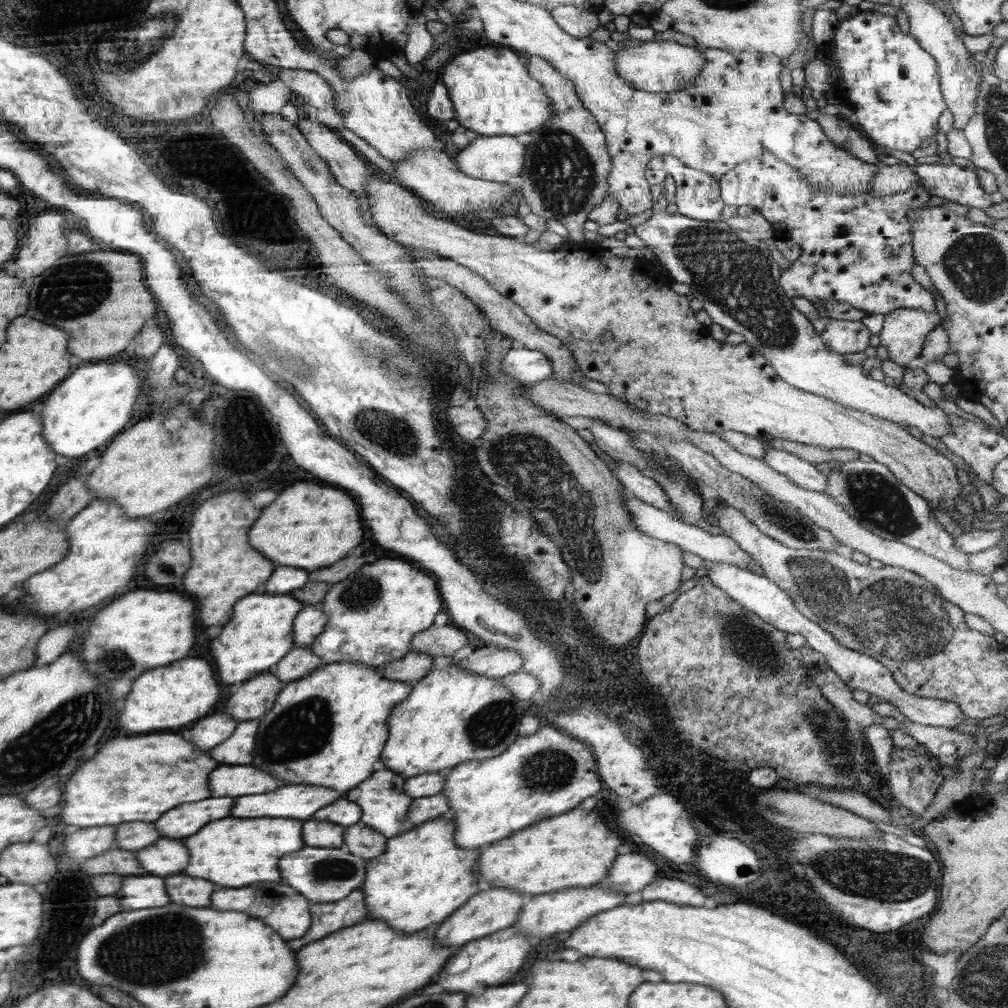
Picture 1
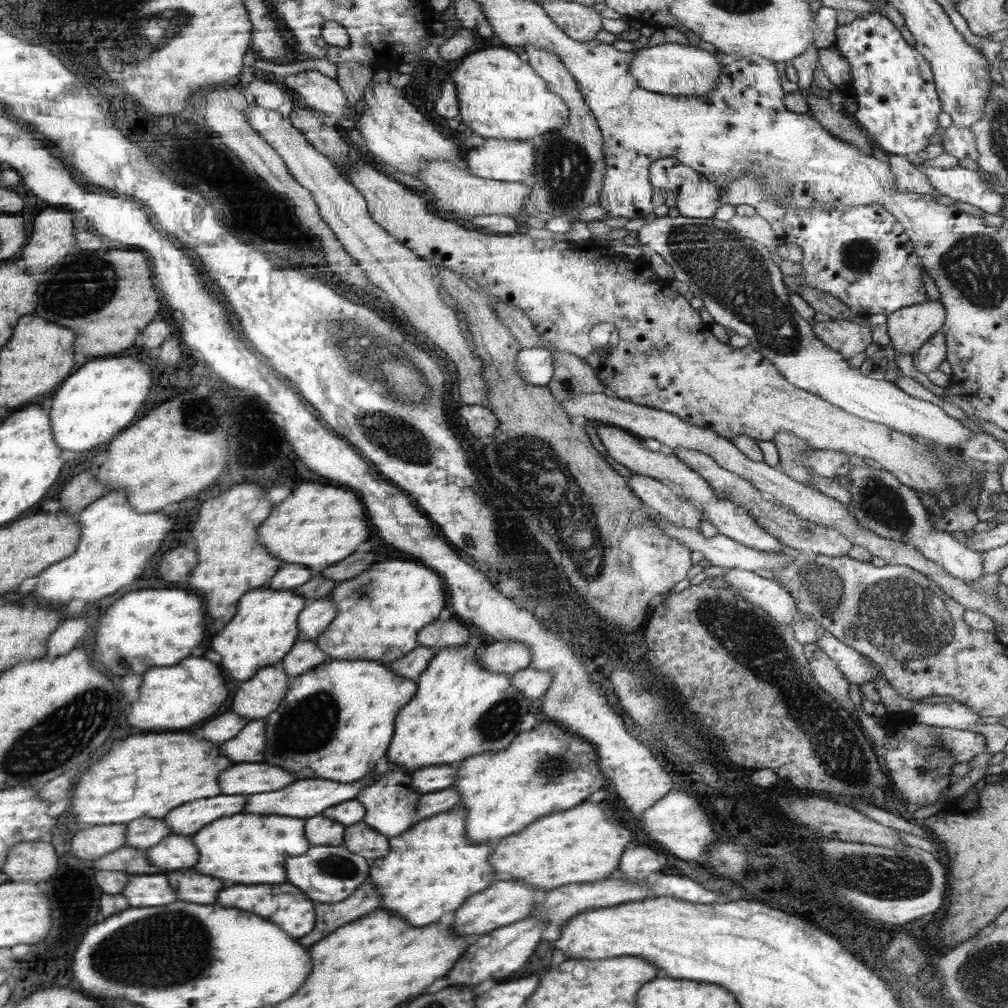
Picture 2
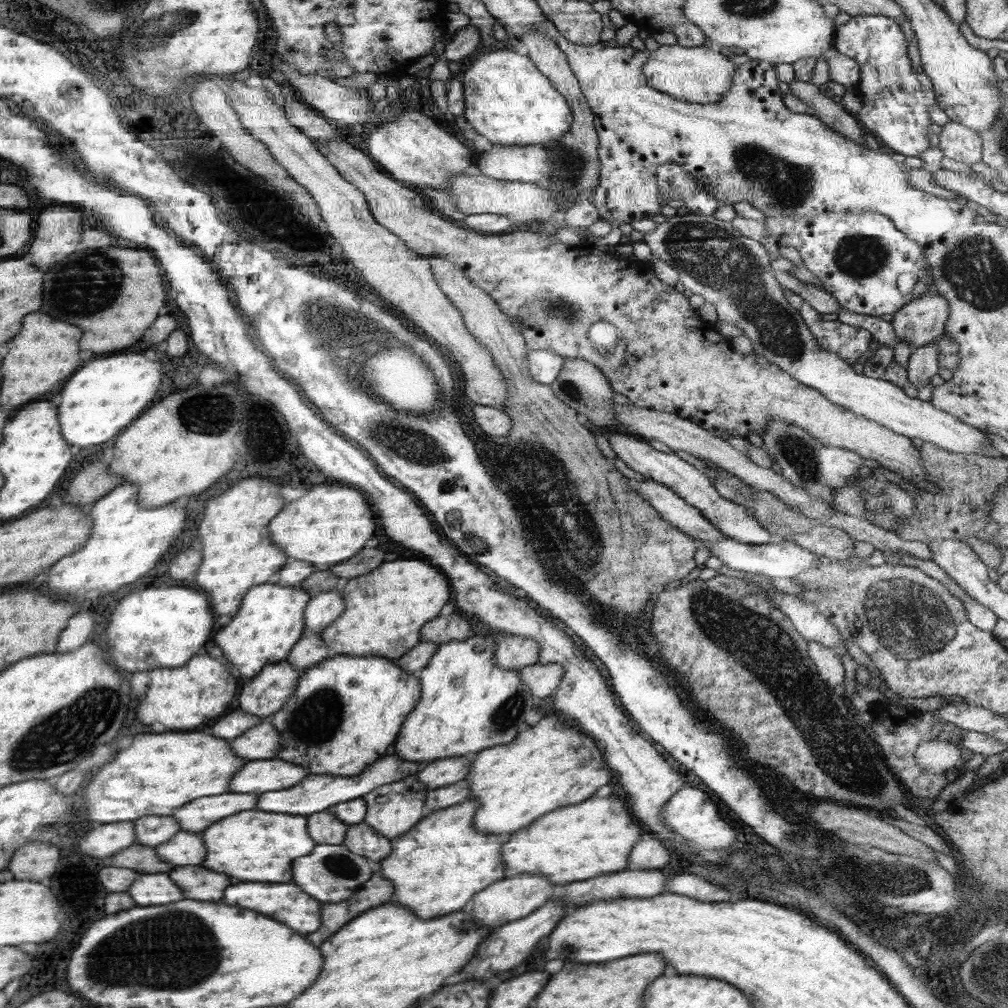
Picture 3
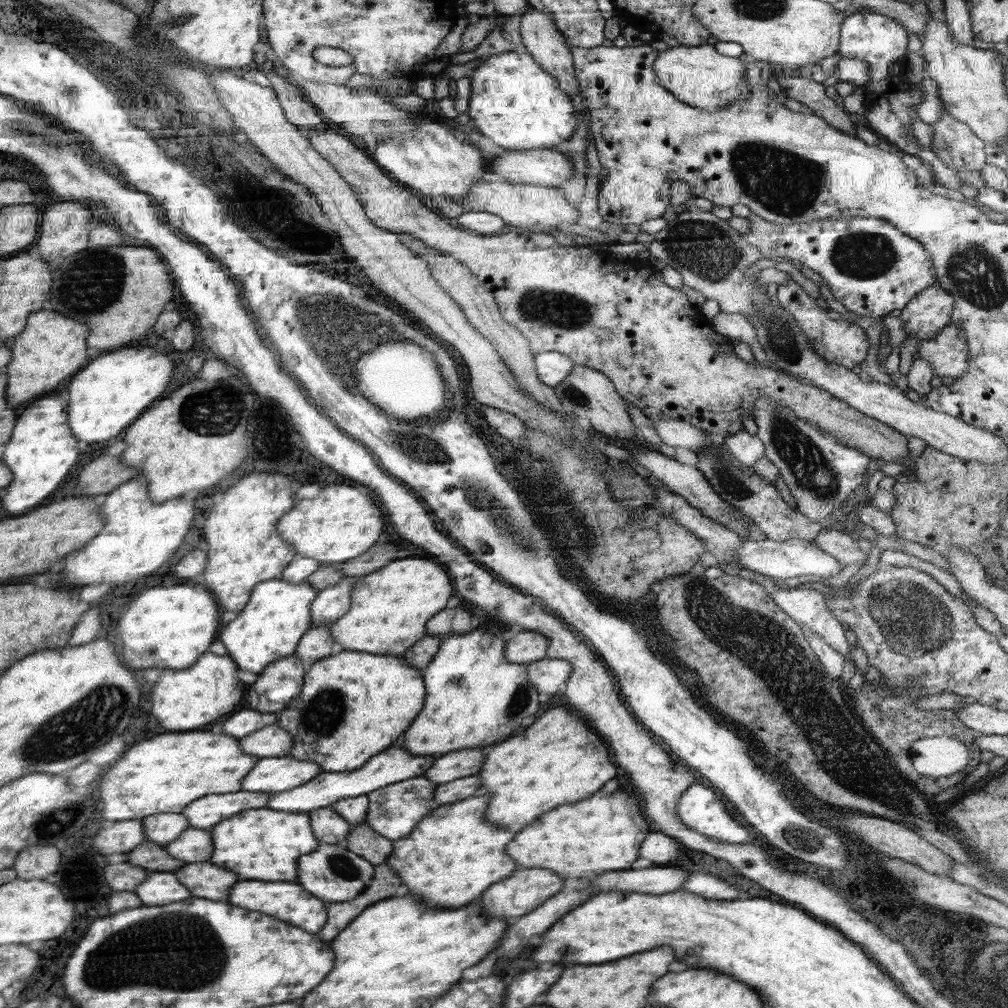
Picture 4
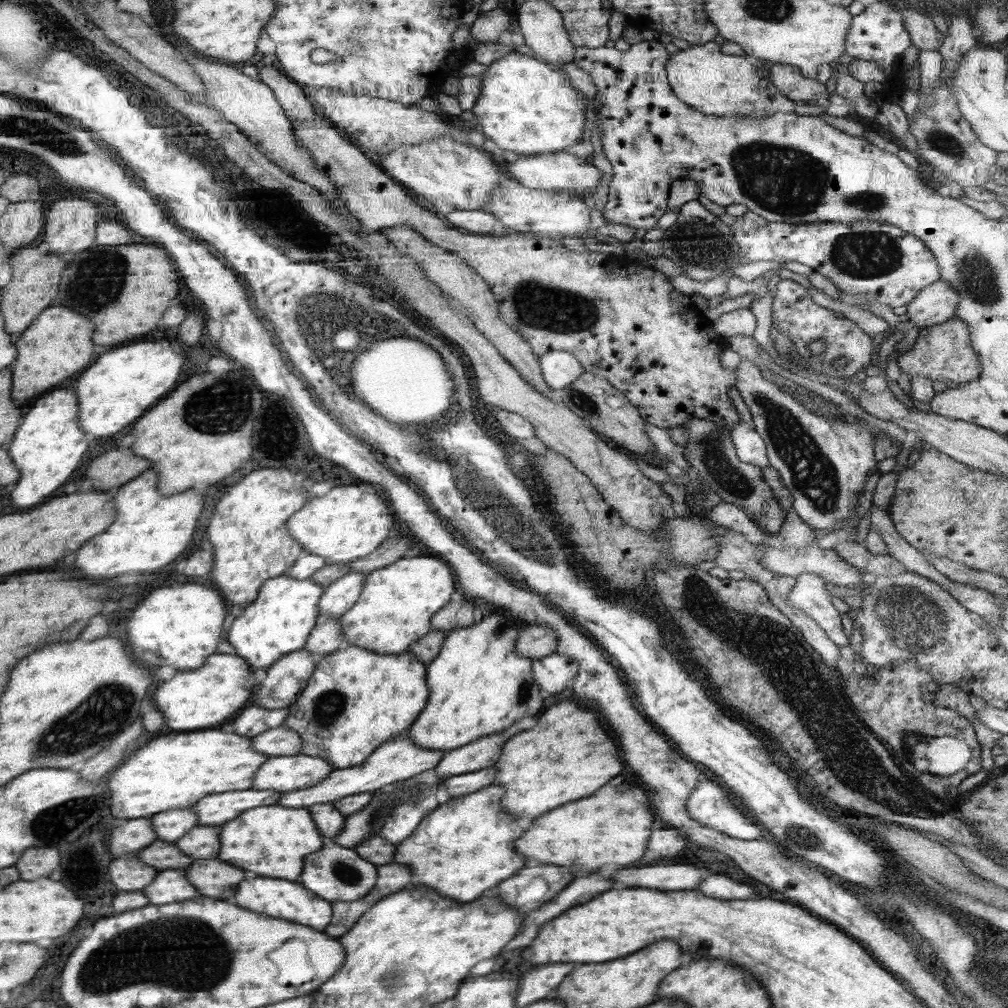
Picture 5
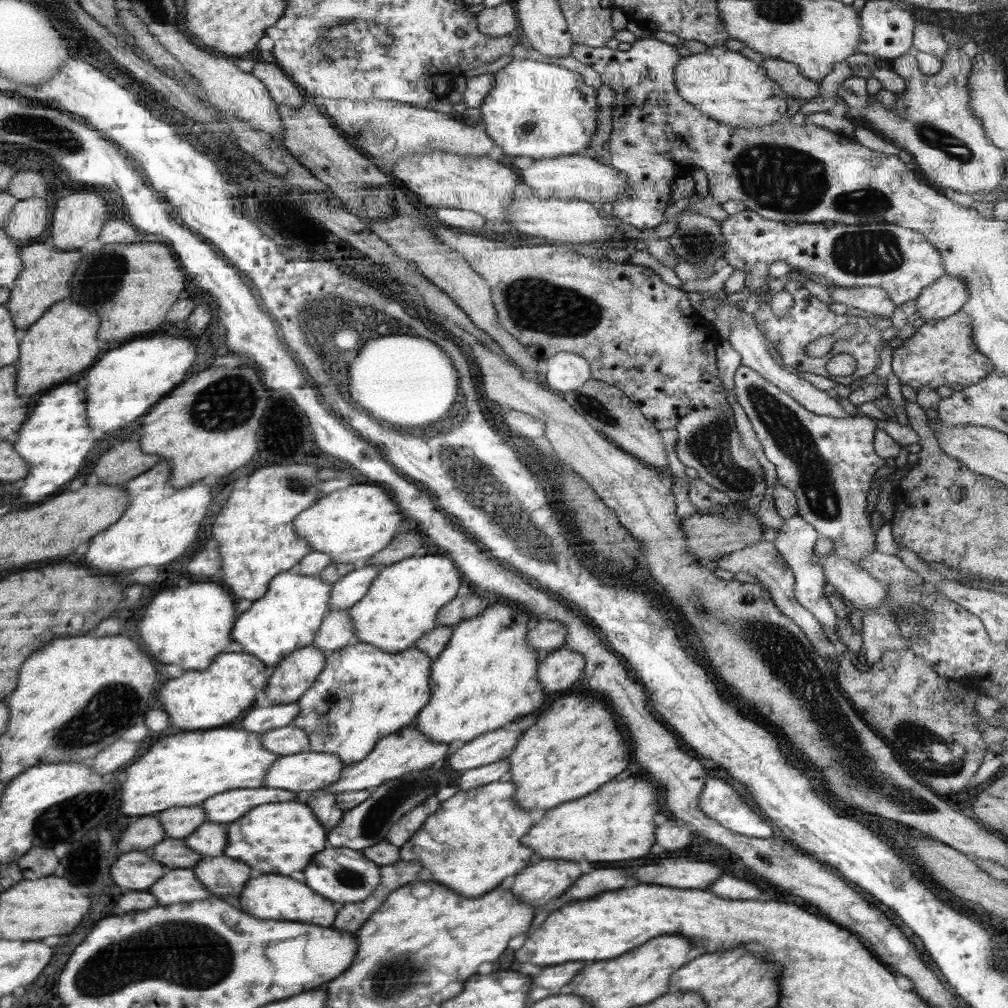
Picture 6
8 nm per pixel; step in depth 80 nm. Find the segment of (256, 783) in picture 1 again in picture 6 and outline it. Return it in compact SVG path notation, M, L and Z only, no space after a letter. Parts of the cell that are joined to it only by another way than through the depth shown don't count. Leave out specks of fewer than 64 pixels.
M300 752L280 758L268 774L268 786L284 790L320 790L341 780L344 762L334 753Z

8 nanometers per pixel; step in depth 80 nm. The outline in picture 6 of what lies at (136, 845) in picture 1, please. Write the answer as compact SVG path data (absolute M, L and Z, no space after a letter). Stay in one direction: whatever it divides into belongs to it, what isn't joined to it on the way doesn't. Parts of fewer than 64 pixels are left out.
M182 806L164 810L158 820L170 838L186 838L206 820L206 814L200 806Z

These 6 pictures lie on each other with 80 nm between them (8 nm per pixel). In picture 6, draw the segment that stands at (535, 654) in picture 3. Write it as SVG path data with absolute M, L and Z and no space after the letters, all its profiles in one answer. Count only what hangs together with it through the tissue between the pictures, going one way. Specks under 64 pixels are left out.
M536 620L527 634L527 645L537 648L542 655L565 646L567 628L557 620Z

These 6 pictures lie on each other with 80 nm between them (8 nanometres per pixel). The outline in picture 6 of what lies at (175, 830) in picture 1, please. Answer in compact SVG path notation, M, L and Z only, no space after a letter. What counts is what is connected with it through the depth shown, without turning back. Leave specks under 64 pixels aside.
M278 788L228 790L224 794L218 794L216 798L208 798L208 802L204 802L204 810L208 810L208 820L212 822L234 822L242 818L250 808L272 802L290 802L294 798L294 792Z

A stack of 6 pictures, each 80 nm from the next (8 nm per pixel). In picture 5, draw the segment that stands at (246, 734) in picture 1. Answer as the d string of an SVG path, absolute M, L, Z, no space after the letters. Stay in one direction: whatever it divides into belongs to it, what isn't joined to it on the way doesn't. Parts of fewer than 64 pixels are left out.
M286 725L278 726L254 736L254 746L268 756L292 756L300 752L302 746L302 738L298 738L299 734L288 728Z

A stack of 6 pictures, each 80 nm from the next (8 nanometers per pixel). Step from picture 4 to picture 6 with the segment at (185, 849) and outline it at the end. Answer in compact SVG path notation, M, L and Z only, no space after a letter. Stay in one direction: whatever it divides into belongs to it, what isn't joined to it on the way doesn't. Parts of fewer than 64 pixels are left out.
M204 822L192 838L186 838L186 844L198 854L208 854L208 856L222 856L228 836L226 836L226 824L214 824L214 822Z

